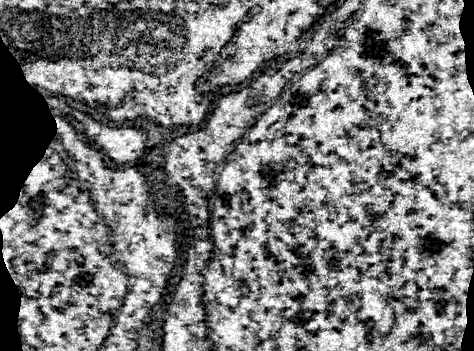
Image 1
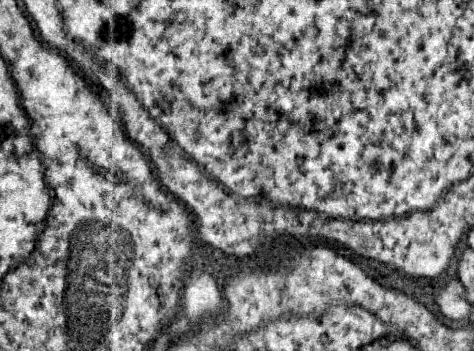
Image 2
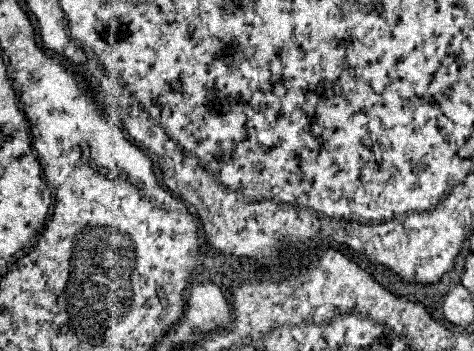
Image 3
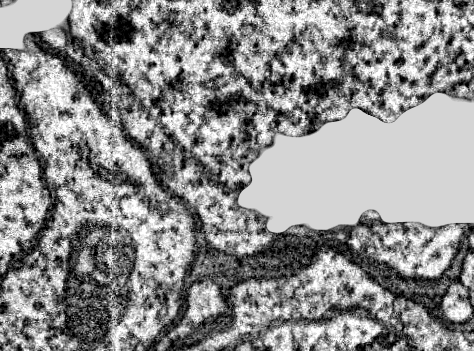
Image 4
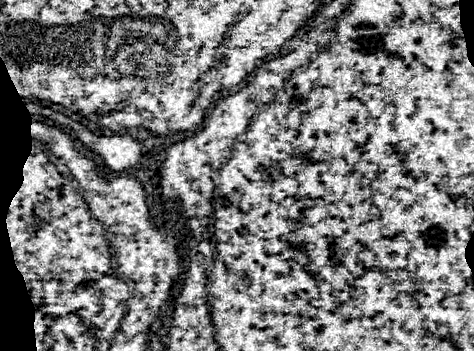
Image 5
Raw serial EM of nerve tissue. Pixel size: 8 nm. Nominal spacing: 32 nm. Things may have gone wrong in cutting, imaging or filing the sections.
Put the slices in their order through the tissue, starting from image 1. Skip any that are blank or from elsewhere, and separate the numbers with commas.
1, 5, 2, 4, 3

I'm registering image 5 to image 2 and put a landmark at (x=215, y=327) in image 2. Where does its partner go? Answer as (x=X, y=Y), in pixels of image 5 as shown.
(x=84, y=173)

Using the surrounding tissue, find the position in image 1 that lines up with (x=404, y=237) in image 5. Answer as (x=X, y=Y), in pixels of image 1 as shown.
(x=401, y=245)

